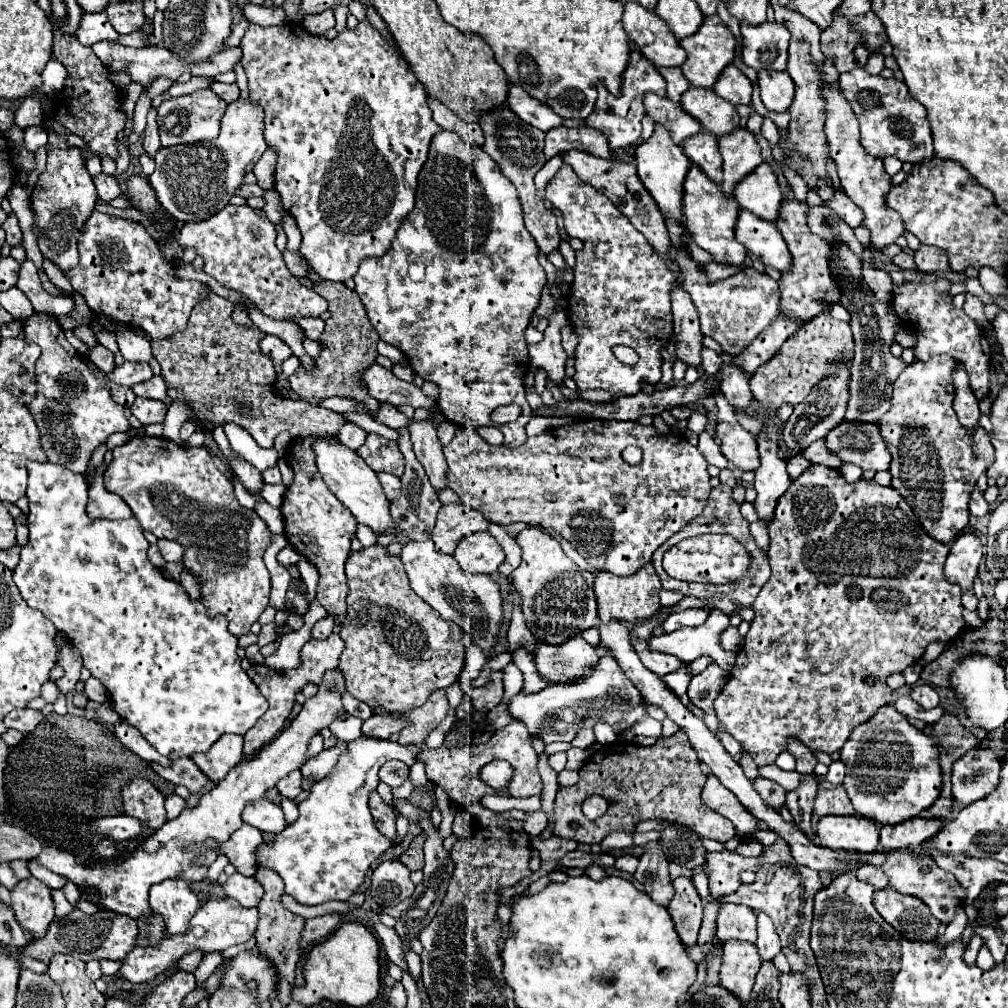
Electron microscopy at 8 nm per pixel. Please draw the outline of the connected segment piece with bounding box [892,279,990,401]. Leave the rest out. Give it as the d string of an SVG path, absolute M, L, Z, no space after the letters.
M938 279L934 283L892 283L892 305L898 311L902 323L912 325L916 331L914 357L916 361L928 361L932 355L948 353L958 359L970 377L970 389L978 401L990 395L990 343L982 329L970 319L964 309L956 309L950 295L950 281Z

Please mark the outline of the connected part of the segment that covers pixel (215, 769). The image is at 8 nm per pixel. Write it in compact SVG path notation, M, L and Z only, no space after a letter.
M222 735L214 747L206 753L192 755L192 761L198 765L198 769L214 783L218 779L224 779L230 771L230 767L236 767L240 761L244 761L244 751L242 751L242 735Z

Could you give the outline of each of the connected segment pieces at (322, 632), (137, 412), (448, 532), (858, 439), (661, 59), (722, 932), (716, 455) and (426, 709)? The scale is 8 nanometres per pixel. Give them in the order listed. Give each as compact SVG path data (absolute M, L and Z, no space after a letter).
M324 617L312 627L312 639L326 639L334 631L334 619Z
M136 397L136 401L130 407L130 411L146 427L146 425L152 425L152 423L162 423L168 407L162 401L156 401L156 399Z
M464 503L442 505L442 509L438 511L436 527L432 531L432 541L436 543L438 553L452 555L456 543L462 537L476 531L488 531L488 527L490 523L484 519L484 515Z
M840 423L826 435L828 447L844 461L862 469L884 471L890 467L890 451L872 423Z
M626 3L622 23L628 37L654 65L680 67L686 61L686 51L680 47L680 41L656 13L638 3Z
M720 905L716 939L726 941L746 941L756 943L756 913L742 905Z
M704 431L704 433L700 435L698 449L700 449L700 453L704 455L704 459L706 459L710 465L716 465L718 469L728 467L726 457L722 455L722 451L718 451L718 443L714 441L714 437L712 437L710 433L706 433L706 431Z
M438 689L430 695L430 699L418 707L408 711L406 715L412 719L412 725L408 725L406 729L400 731L398 743L418 743L424 747L426 737L430 735L432 729L436 729L440 725L440 721L446 717L448 713L448 701L446 701L446 691Z

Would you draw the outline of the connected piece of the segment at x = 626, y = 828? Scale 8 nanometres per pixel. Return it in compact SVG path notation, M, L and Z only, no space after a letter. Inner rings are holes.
M678 731L670 737L660 737L650 747L638 747L630 743L602 745L580 769L578 783L558 791L552 817L552 835L592 845L602 843L602 839L614 831L634 833L638 821L664 819L682 823L702 837L726 843L736 835L736 829L726 817L702 803L700 793L706 779L706 773L700 769L700 759L694 747L690 747L690 739L684 731ZM590 795L600 795L608 801L608 811L596 821L586 821L580 809L582 801Z

